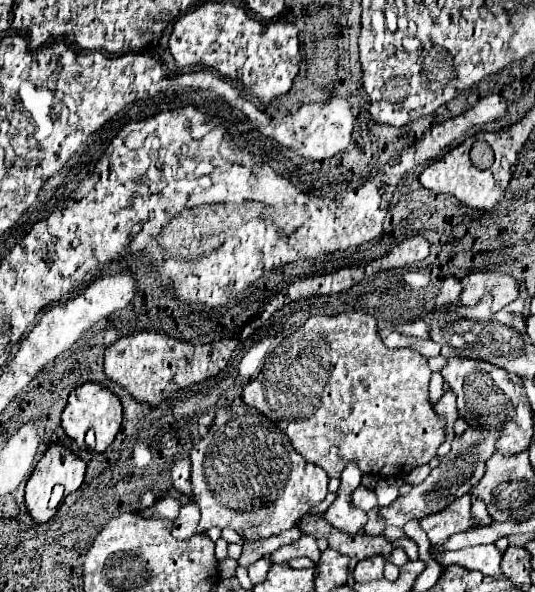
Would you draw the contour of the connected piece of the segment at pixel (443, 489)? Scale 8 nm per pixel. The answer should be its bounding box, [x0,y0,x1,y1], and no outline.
[381,426,501,528]

